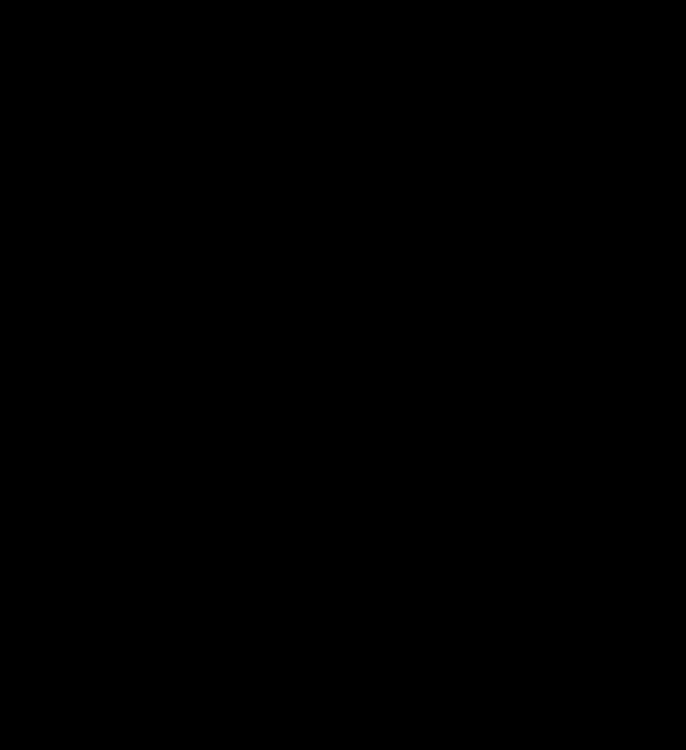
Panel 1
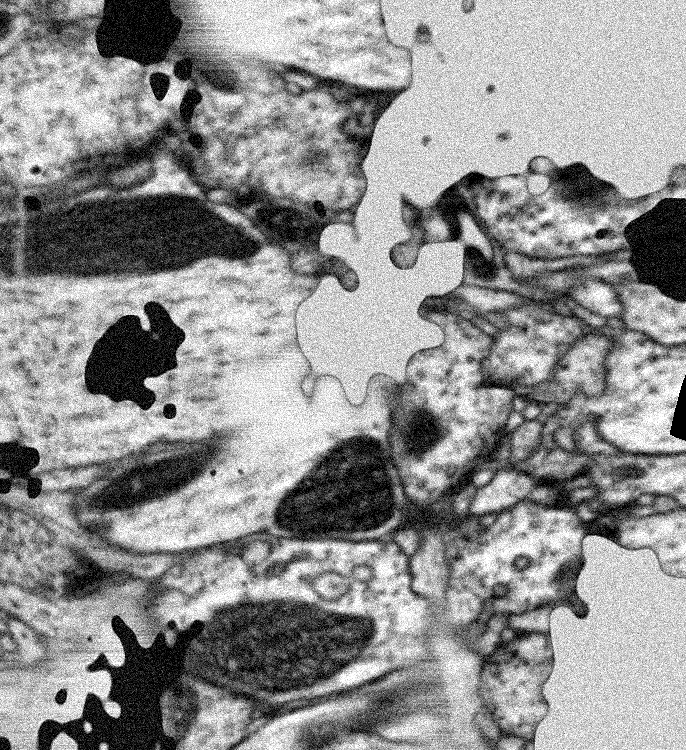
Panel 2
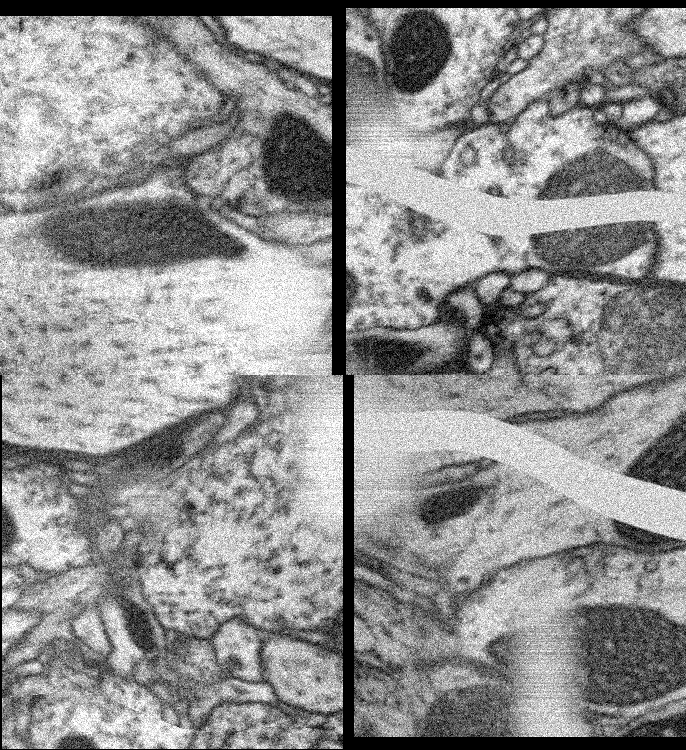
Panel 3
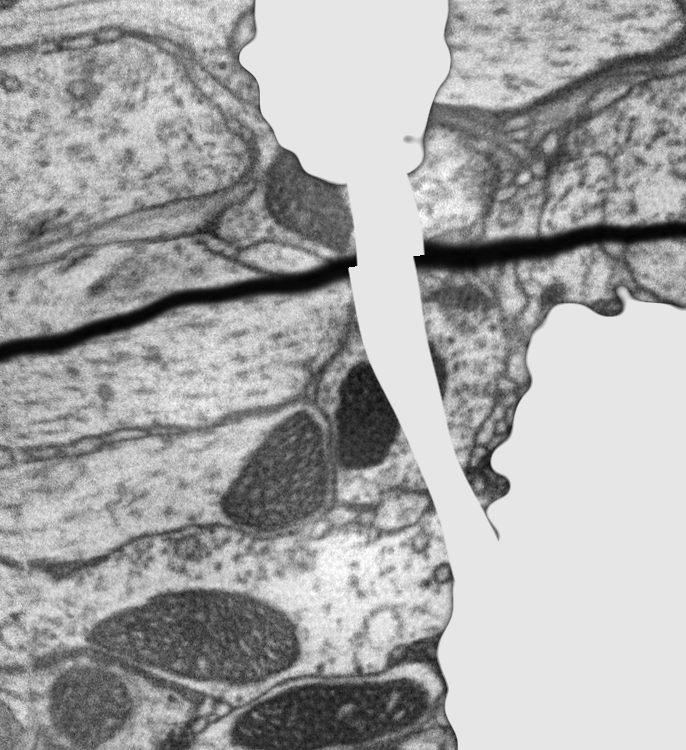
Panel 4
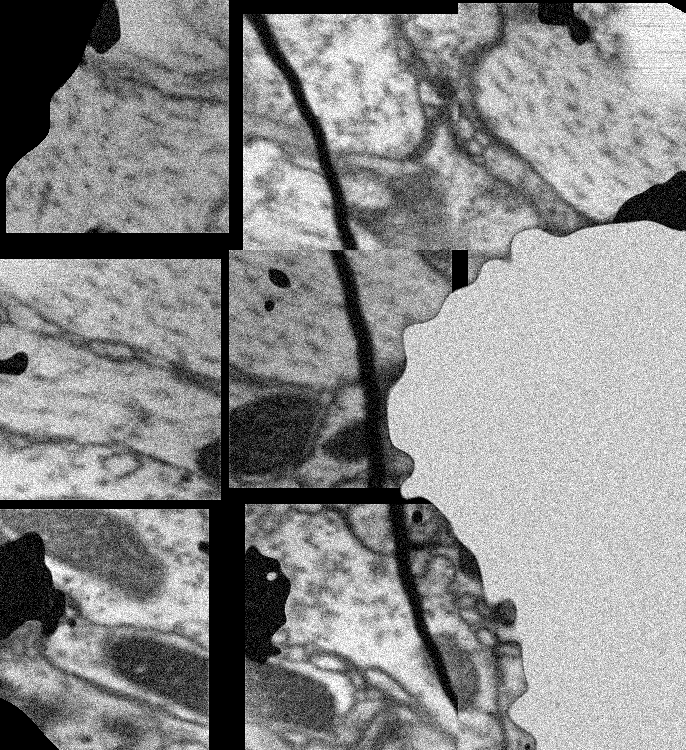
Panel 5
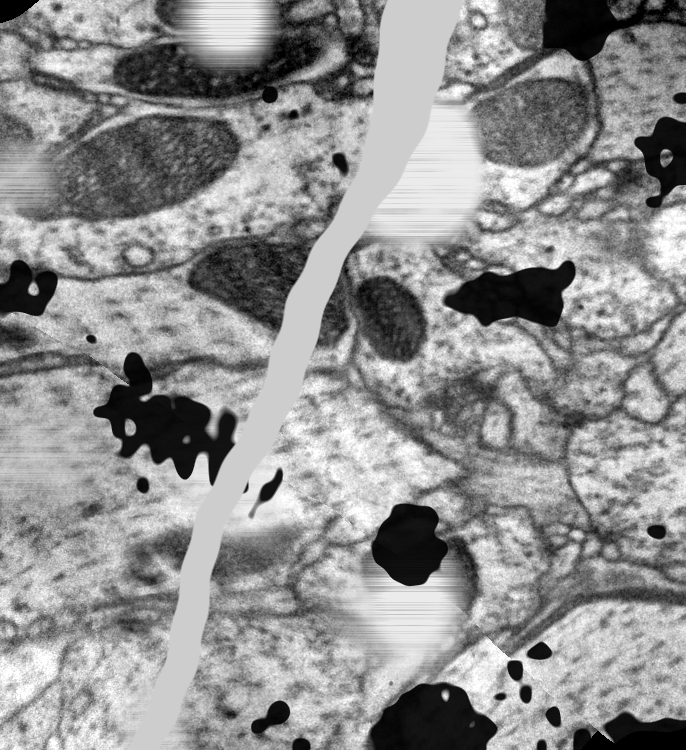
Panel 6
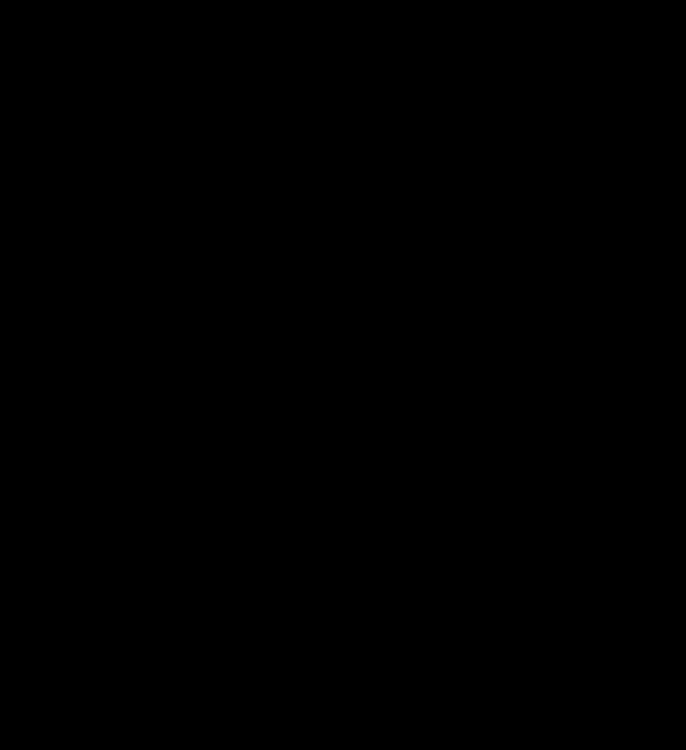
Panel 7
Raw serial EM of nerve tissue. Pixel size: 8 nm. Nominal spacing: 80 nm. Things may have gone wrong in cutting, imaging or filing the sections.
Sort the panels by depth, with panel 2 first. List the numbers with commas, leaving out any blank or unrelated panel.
2, 3, 6, 4, 5

